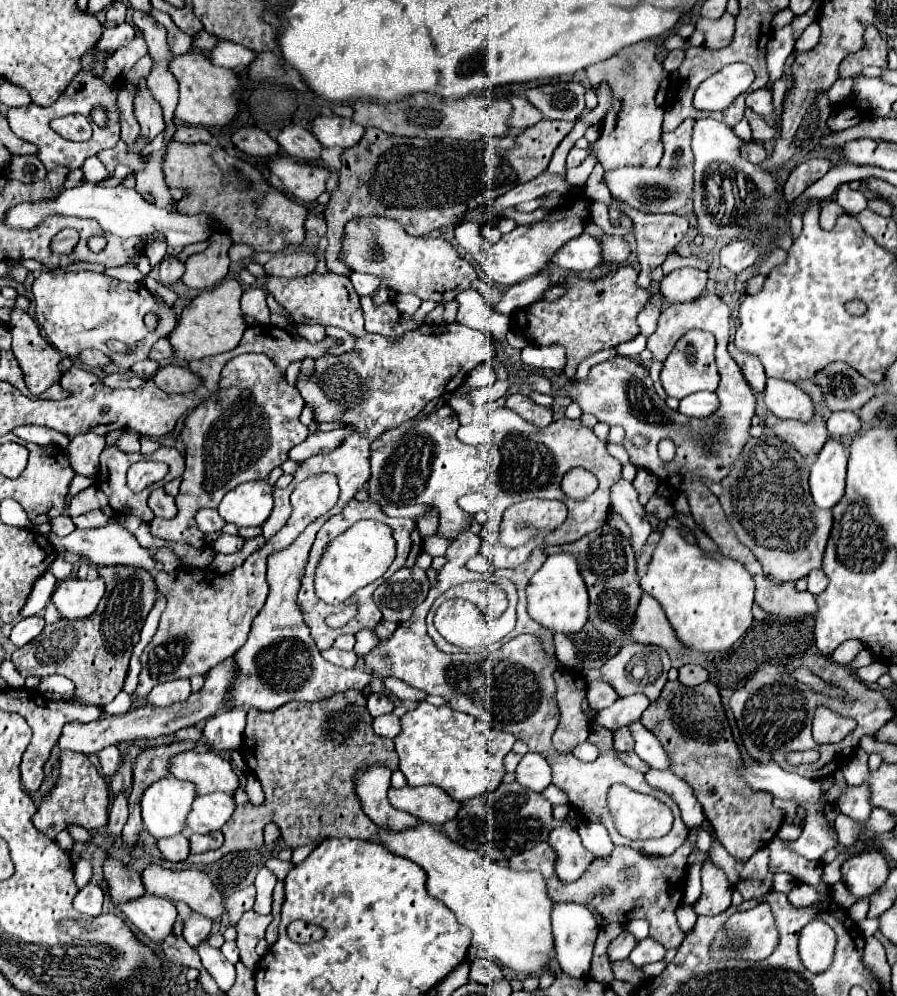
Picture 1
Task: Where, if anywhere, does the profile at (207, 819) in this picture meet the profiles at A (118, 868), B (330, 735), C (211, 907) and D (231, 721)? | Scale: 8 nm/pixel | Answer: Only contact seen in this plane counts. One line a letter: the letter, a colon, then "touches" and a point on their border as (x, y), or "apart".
A: apart
B: touches (229, 818)
C: apart
D: apart

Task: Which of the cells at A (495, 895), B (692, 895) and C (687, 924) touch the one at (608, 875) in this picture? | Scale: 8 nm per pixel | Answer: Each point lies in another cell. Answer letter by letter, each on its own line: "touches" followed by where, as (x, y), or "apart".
A: touches (536, 870)
B: touches (684, 885)
C: touches (677, 920)

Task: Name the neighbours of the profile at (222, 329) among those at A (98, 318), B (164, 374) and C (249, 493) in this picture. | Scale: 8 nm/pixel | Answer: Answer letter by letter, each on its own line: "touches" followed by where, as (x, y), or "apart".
A: touches (172, 330)
B: touches (179, 363)
C: apart

